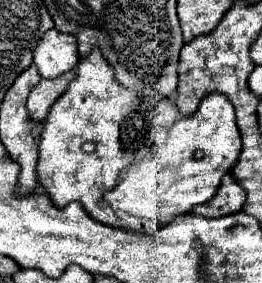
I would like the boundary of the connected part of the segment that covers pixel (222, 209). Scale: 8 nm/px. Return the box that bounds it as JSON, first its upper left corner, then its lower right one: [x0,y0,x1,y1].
[193,175,245,219]

